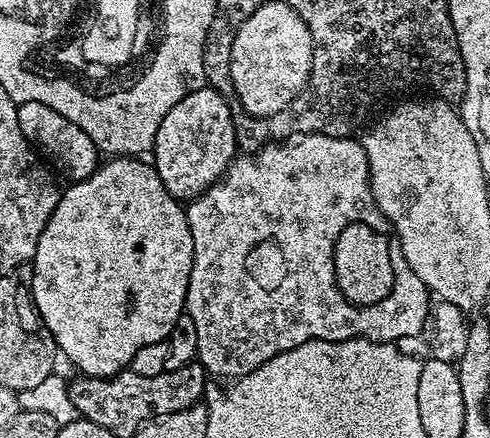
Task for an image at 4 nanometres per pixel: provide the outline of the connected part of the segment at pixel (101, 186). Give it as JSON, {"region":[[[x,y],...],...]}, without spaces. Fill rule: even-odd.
{"region":[[[113,157],[108,161],[102,162],[98,166],[97,170],[92,171],[85,179],[79,179],[68,184],[61,192],[61,200],[55,205],[55,213],[51,213],[51,217],[47,221],[47,225],[43,229],[43,233],[39,237],[39,245],[35,249],[31,260],[31,266],[33,269],[33,304],[37,307],[37,314],[41,316],[42,323],[45,324],[45,330],[50,331],[53,334],[53,340],[57,342],[58,352],[62,356],[65,355],[78,367],[80,374],[85,377],[92,377],[95,379],[107,379],[110,375],[118,375],[119,372],[126,370],[130,366],[129,363],[137,354],[140,353],[144,347],[153,347],[156,343],[164,344],[168,340],[170,333],[172,333],[172,327],[175,325],[177,318],[183,314],[185,309],[185,298],[187,297],[187,285],[189,284],[189,278],[191,277],[191,265],[193,264],[193,231],[189,227],[189,222],[185,216],[186,208],[182,206],[179,200],[167,190],[163,185],[163,181],[159,177],[156,167],[152,162],[146,161],[141,157]]]}

